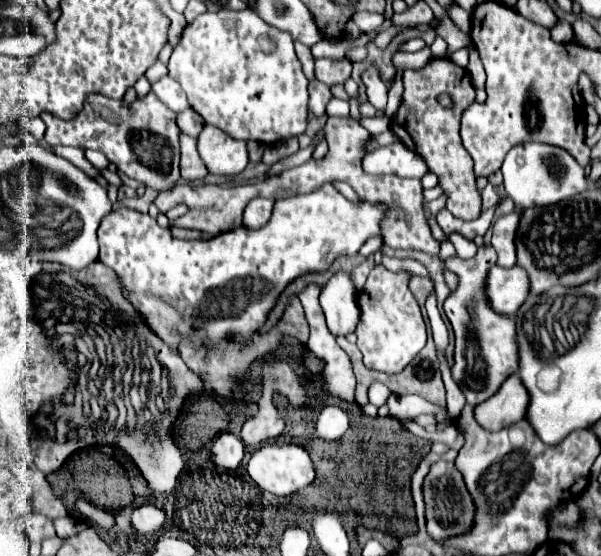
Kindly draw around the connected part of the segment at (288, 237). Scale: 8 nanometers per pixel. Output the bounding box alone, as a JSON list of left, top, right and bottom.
[98,183,386,349]

